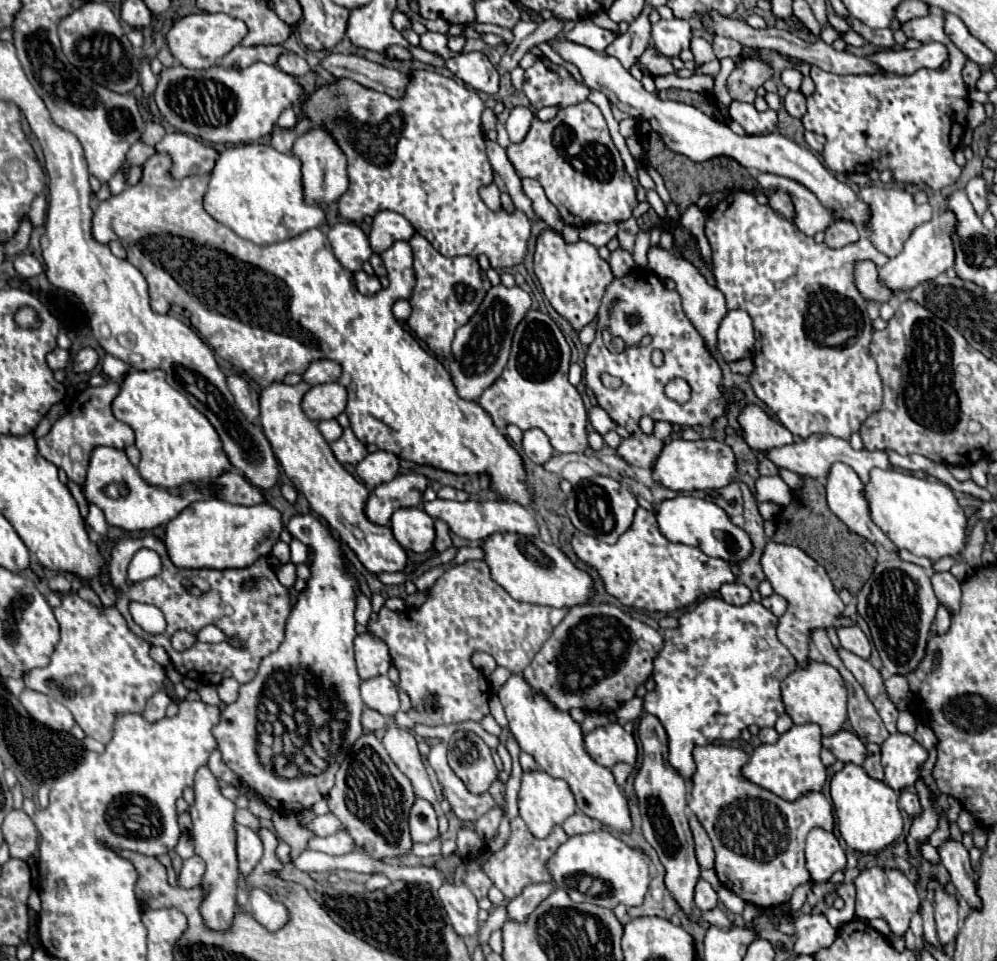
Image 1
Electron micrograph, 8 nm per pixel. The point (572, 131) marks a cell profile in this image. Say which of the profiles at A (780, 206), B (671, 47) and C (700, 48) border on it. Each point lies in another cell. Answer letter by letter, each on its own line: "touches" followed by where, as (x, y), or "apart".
A: apart
B: apart
C: apart

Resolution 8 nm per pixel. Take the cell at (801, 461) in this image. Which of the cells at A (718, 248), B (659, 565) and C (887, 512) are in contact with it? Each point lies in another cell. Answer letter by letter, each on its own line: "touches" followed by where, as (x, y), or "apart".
A: touches (824, 434)
B: apart
C: touches (875, 468)

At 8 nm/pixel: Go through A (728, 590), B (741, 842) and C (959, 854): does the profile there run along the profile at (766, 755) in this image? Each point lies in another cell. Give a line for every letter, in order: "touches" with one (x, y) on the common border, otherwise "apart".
A: apart
B: touches (768, 789)
C: apart

